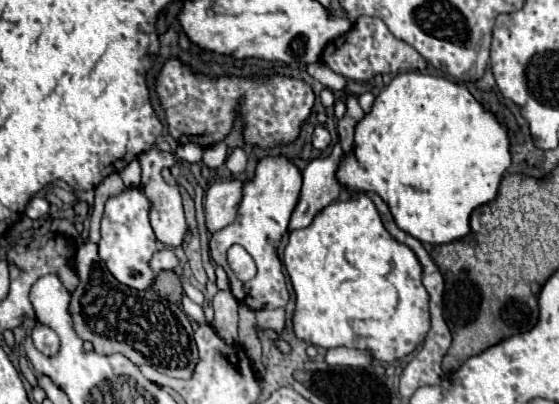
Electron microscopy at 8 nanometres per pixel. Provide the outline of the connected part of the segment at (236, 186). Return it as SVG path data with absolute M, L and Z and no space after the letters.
M230 179L214 183L206 193L206 227L210 233L230 225L238 213L238 205L242 201L244 181Z

